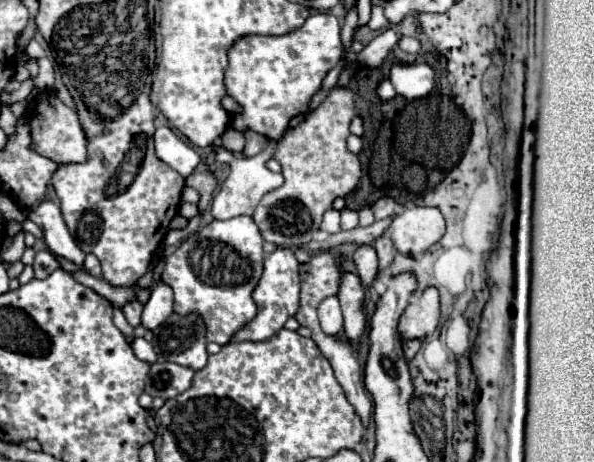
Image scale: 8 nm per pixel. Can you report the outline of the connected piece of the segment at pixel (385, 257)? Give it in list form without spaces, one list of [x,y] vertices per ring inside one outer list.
[[[387,235],[379,237],[373,247],[377,249],[377,255],[379,255],[379,269],[387,269],[391,263],[393,263],[393,257],[395,257],[395,249],[393,249],[393,243],[389,241]]]

